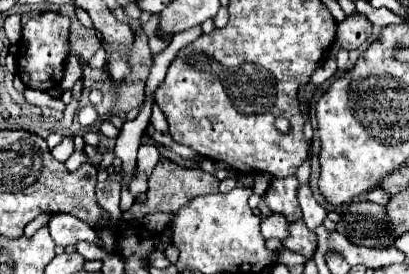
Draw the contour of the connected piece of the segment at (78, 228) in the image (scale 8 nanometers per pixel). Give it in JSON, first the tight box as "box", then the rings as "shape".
{"box":[49,215,101,247],"shape":[[[53,215],[49,221],[49,229],[51,229],[53,241],[61,247],[75,245],[79,241],[89,241],[89,243],[101,245],[101,239],[99,239],[99,233],[95,231],[95,227],[87,225],[85,221],[73,217],[73,215]]]}

